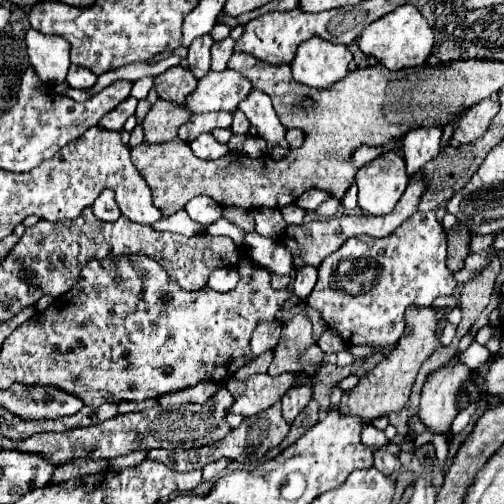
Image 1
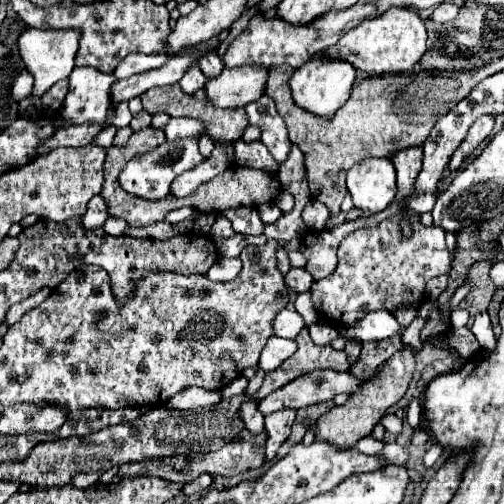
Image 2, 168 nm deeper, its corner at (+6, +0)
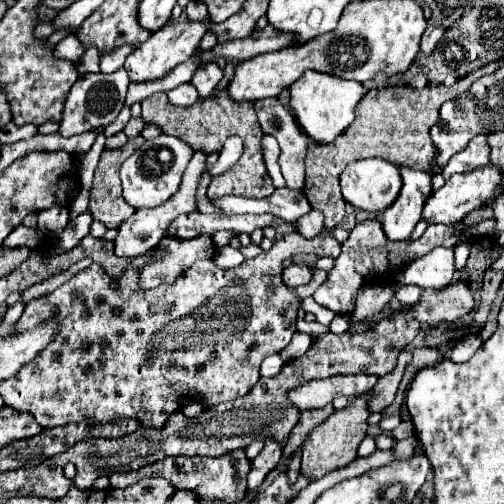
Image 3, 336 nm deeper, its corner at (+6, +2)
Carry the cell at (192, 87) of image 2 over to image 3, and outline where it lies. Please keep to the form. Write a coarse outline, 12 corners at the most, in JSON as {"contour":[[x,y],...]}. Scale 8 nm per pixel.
{"contour":[[190,83],[168,91],[168,101],[176,107],[190,107],[198,93]]}

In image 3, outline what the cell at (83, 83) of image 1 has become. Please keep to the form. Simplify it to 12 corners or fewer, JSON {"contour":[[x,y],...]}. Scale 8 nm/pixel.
{"contour":[[126,69],[82,75],[58,133],[112,123],[124,107]]}

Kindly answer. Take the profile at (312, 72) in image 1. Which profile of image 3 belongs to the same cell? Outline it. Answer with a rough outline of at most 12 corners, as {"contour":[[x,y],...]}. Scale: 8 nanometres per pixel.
{"contour":[[318,71],[290,85],[298,127],[330,143],[366,89]]}

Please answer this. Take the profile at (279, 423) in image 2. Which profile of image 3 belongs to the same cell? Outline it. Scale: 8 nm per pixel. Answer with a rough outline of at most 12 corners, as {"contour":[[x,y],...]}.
{"contour":[[274,439],[250,463],[248,493],[258,489],[278,465],[282,447]]}

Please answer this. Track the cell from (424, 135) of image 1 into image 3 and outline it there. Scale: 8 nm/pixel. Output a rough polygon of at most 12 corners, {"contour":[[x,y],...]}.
{"contour":[[400,167],[402,189],[382,213],[390,241],[406,241],[432,193],[430,175]]}

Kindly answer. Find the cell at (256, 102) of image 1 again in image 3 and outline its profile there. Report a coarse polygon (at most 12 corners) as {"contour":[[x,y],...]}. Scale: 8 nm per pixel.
{"contour":[[278,99],[254,103],[262,131],[276,137],[288,189],[304,187],[308,137]]}

